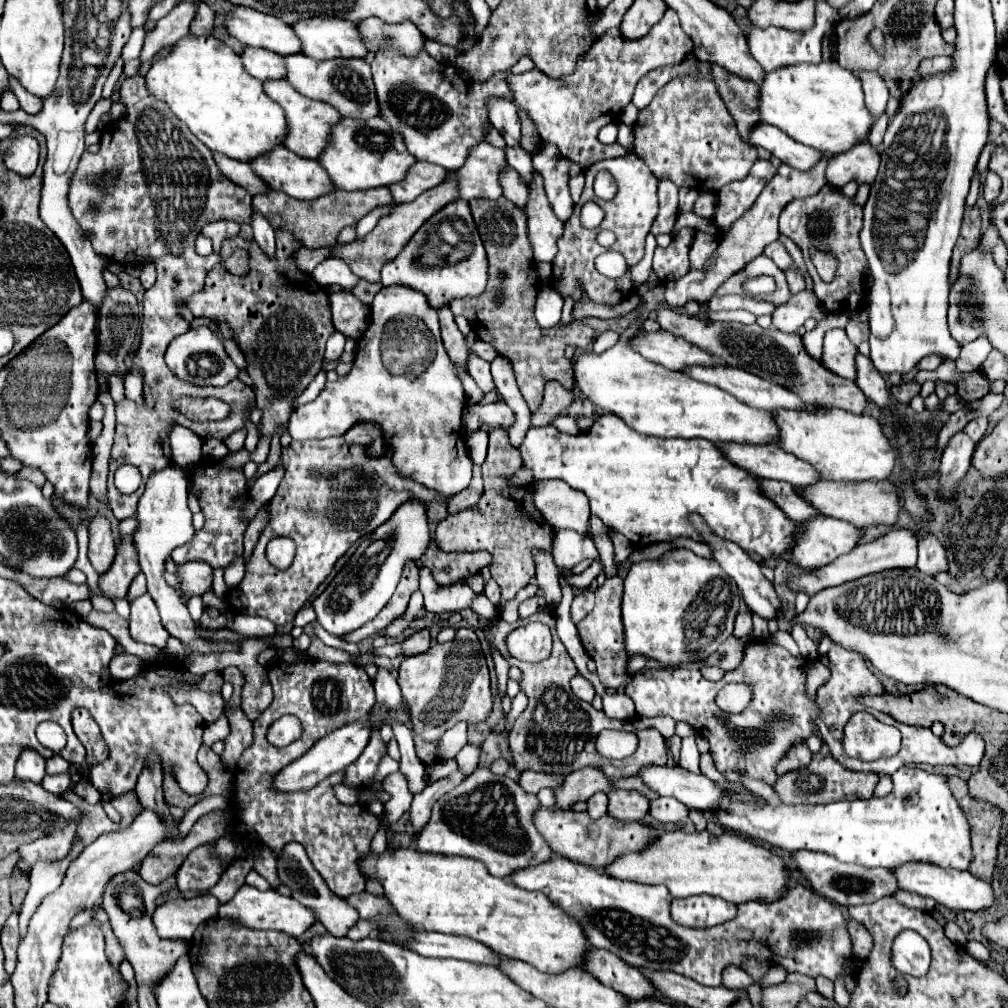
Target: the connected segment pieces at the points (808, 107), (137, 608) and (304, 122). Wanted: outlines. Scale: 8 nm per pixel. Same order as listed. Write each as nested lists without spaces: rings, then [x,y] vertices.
[[[836,62],[798,64],[792,68],[782,68],[780,72],[766,74],[764,86],[760,86],[760,116],[766,124],[784,130],[792,140],[830,156],[848,152],[852,146],[868,140],[868,134],[874,126],[874,118],[864,104],[864,92],[858,76],[840,68]]]
[[[148,592],[130,600],[130,636],[136,642],[152,644],[156,648],[166,646],[170,634],[162,626],[158,608]]]
[[[272,80],[272,82],[264,82],[264,90],[266,94],[278,102],[284,112],[286,112],[286,120],[288,120],[288,136],[284,140],[284,146],[302,156],[302,158],[310,158],[310,160],[318,160],[318,156],[324,152],[324,148],[328,146],[328,138],[332,134],[332,128],[342,120],[340,112],[336,112],[336,108],[332,108],[326,102],[318,102],[318,100],[310,100],[306,96],[302,96],[300,92],[296,92],[292,88],[292,84],[288,84],[286,80]]]

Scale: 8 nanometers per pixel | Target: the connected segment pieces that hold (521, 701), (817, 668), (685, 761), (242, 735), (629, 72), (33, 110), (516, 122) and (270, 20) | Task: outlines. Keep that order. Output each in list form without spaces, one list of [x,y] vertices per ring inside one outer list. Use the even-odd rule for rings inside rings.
[[[522,692],[512,698],[512,710],[508,712],[508,722],[510,722],[510,724],[512,724],[512,722],[520,716],[520,712],[526,708],[526,702],[528,702],[528,698],[526,698]]]
[[[818,660],[812,664],[806,662],[806,692],[810,700],[814,700],[818,686],[822,686],[828,678],[830,678],[830,670],[822,662]]]
[[[690,734],[686,738],[682,738],[682,752],[680,752],[680,766],[684,766],[684,770],[692,770],[696,774],[700,774],[700,752],[696,748],[696,742],[694,742],[696,734]]]
[[[238,708],[228,712],[230,720],[230,736],[226,738],[226,750],[222,758],[230,764],[236,764],[240,758],[240,752],[244,752],[252,744],[252,722],[246,718],[246,714]]]
[[[668,8],[664,18],[650,30],[648,36],[640,40],[624,40],[618,28],[604,32],[588,54],[578,60],[572,76],[556,80],[534,68],[520,76],[508,74],[508,84],[514,92],[514,102],[530,114],[542,140],[556,144],[562,156],[568,156],[582,170],[586,170],[598,160],[628,154],[628,150],[620,144],[602,144],[598,140],[598,130],[616,120],[618,114],[630,104],[632,92],[644,74],[652,68],[680,64],[688,52],[692,52],[692,38],[682,30],[678,14]]]
[[[12,80],[12,92],[20,100],[20,106],[26,114],[36,116],[42,110],[42,100],[36,100],[34,96],[28,96],[28,92],[24,92],[24,88],[20,88],[20,84],[16,84],[16,80]]]
[[[490,100],[490,122],[504,136],[506,146],[520,146],[520,118],[510,100]]]
[[[232,6],[226,16],[226,28],[246,46],[266,48],[280,56],[292,56],[302,52],[300,38],[292,26],[284,24],[276,16],[254,12],[252,8]]]

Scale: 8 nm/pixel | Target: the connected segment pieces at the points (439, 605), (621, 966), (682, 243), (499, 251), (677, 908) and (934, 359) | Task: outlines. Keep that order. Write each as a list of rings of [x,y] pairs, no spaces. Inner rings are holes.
[[[428,568],[420,570],[420,590],[424,594],[424,608],[432,614],[458,612],[460,608],[466,608],[476,598],[476,592],[472,592],[472,588],[466,582],[440,588],[434,582]]]
[[[592,948],[592,952],[586,956],[586,962],[582,966],[588,972],[594,972],[594,976],[614,988],[616,992],[624,994],[630,1000],[644,1000],[644,998],[656,998],[654,984],[642,974],[640,968],[634,968],[626,964],[624,960],[612,956],[610,952]]]
[[[682,228],[678,238],[672,240],[668,248],[656,248],[652,270],[660,276],[660,280],[674,280],[688,272],[688,250],[694,240],[694,228]]]
[[[506,198],[494,202],[470,200],[468,204],[488,254],[490,280],[484,294],[468,300],[452,300],[450,310],[454,312],[454,316],[464,316],[480,340],[490,342],[500,356],[510,360],[518,388],[524,400],[528,402],[530,410],[536,412],[538,406],[542,404],[544,384],[548,380],[558,380],[566,390],[574,388],[572,362],[566,360],[564,348],[568,344],[586,348],[594,340],[594,330],[580,322],[568,322],[568,324],[558,322],[550,330],[540,328],[534,318],[534,304],[536,304],[536,294],[540,290],[538,284],[540,278],[538,272],[534,270],[536,262],[532,256],[532,244],[528,240],[526,216]],[[500,290],[506,294],[506,302],[502,306],[494,306],[492,300]]]
[[[700,894],[672,900],[672,918],[688,928],[708,928],[736,918],[736,904],[716,896]]]
[[[932,354],[932,356],[926,356],[924,360],[920,360],[920,362],[916,364],[916,368],[918,368],[918,370],[936,370],[936,368],[942,364],[942,360],[944,360],[944,356]]]

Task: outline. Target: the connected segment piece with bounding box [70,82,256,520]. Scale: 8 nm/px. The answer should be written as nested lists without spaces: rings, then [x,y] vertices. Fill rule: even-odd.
[[[124,82],[122,90],[120,90],[120,102],[126,106],[126,118],[120,118],[116,122],[116,128],[112,128],[112,122],[104,126],[98,154],[84,152],[84,156],[78,164],[76,176],[72,180],[72,186],[70,186],[70,208],[72,208],[76,222],[84,230],[86,238],[92,242],[96,254],[100,254],[108,260],[116,260],[116,262],[120,262],[120,254],[136,254],[136,262],[152,260],[158,270],[156,284],[144,292],[142,336],[140,336],[140,344],[134,354],[134,366],[132,366],[144,378],[144,388],[142,388],[144,390],[144,406],[138,406],[136,402],[132,402],[128,398],[122,402],[116,402],[116,434],[114,434],[114,446],[112,446],[112,454],[110,454],[108,502],[110,502],[110,508],[112,508],[116,520],[126,520],[128,516],[132,516],[136,512],[136,506],[144,492],[144,484],[146,484],[148,476],[154,470],[162,470],[162,468],[170,466],[168,434],[172,430],[172,424],[186,426],[186,428],[194,430],[204,440],[206,438],[226,440],[232,432],[244,428],[248,408],[254,408],[256,402],[254,402],[254,390],[248,388],[246,384],[242,384],[240,380],[232,380],[230,384],[222,387],[198,386],[180,380],[164,364],[164,352],[166,352],[168,344],[176,336],[186,332],[184,322],[178,314],[178,304],[184,304],[186,296],[192,296],[204,288],[204,278],[210,272],[210,268],[214,266],[214,264],[208,264],[206,258],[200,258],[194,252],[196,236],[200,234],[202,226],[206,226],[208,222],[214,222],[214,220],[236,220],[238,224],[248,224],[250,214],[252,214],[252,204],[250,204],[252,196],[244,188],[236,186],[234,182],[230,182],[226,176],[220,174],[220,170],[212,158],[212,152],[208,152],[208,148],[204,148],[204,144],[188,130],[188,126],[184,122],[180,122],[176,116],[172,116],[172,110],[168,108],[166,102],[154,98],[148,92],[144,82]],[[108,168],[120,170],[120,178],[116,180],[116,184],[98,182],[96,174],[102,174]],[[94,192],[100,192],[102,200],[94,200]],[[182,397],[220,398],[220,400],[232,404],[232,416],[228,416],[228,420],[222,420],[222,422],[200,422],[200,424],[184,420],[184,416],[180,416],[178,412],[172,412],[172,400],[179,400]],[[124,464],[136,466],[142,474],[142,484],[134,494],[120,494],[118,488],[114,486],[114,472]]]

